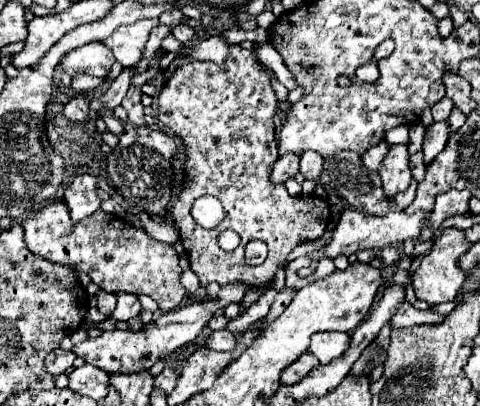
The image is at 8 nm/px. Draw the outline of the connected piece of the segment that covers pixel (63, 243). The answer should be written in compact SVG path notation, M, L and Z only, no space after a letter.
M53 199L43 209L31 213L25 221L21 221L21 227L25 231L27 249L33 255L87 273L91 281L103 291L129 291L135 295L149 295L165 313L177 309L185 297L185 287L181 285L179 255L173 245L151 239L143 229L133 227L121 217L97 211L91 217L73 223L65 201Z

